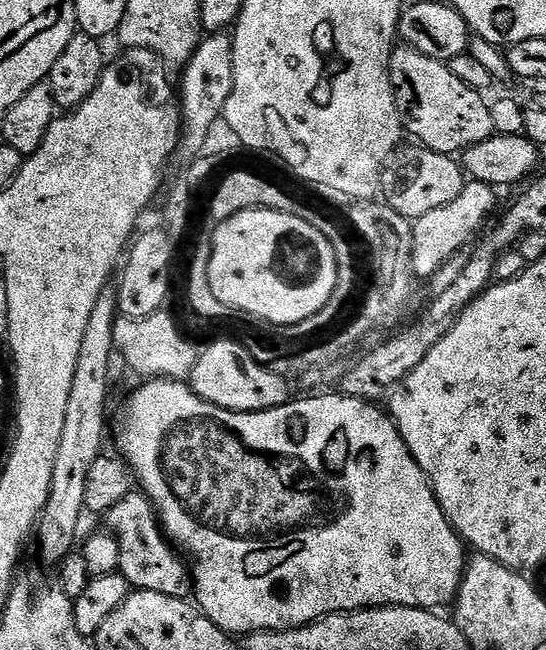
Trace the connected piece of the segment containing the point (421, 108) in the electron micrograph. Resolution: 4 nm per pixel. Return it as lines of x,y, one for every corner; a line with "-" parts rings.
399,46
400,48
393,47
391,49
390,55
388,57
388,69
391,72
392,76
392,91
396,94
396,102
399,108
399,111
403,113
406,117
406,128
413,132
415,139
419,141
421,145
425,148
429,148
430,150
434,150
435,152
442,152
445,154
458,154
461,153
464,149
469,148
470,146
477,144
478,142
485,140
486,137
493,135
493,118
492,112
489,108
489,105
484,104
484,100
479,91
475,88
471,88
470,86
466,86
466,82
462,82
462,78
454,78
454,74
448,68
447,63
443,60
435,60
434,58
430,58
426,54
422,54
421,52
416,52
412,48
407,46

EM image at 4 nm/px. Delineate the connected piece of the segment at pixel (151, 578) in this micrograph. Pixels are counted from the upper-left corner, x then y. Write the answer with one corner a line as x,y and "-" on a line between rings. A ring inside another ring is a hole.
129,494
113,506
106,514
107,527
118,544
121,576
133,589
142,592
157,592
167,596
183,597
184,587
190,584
190,568
185,557
170,543
164,535
160,521
156,519
156,510
147,496

